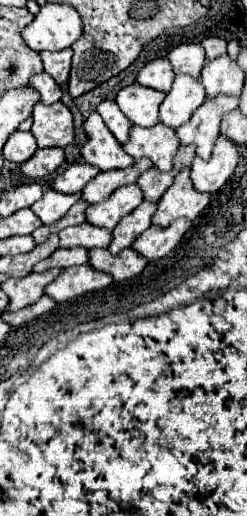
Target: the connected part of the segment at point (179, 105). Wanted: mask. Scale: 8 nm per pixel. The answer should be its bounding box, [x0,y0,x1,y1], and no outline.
[160,74,206,128]

